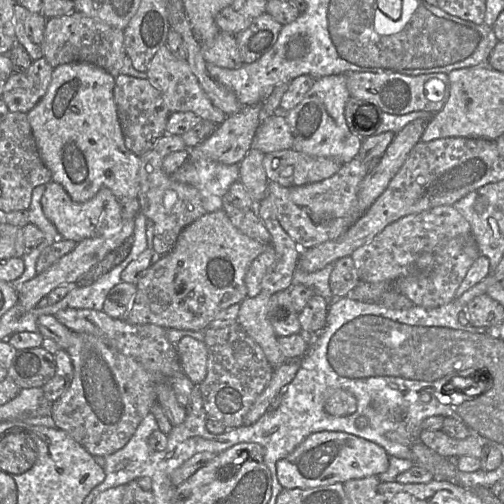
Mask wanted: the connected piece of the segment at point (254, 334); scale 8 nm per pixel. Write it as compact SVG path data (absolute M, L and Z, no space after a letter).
M261 291L256 297L246 297L240 304L236 322L262 348L268 362L276 369L287 360L279 348L278 336L268 318L271 296Z

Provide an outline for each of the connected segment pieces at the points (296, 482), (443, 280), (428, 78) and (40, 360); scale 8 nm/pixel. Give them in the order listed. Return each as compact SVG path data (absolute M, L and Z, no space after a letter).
M320 431L307 436L290 454L276 463L277 478L284 489L307 489L378 476L389 467L385 449L369 440L341 431Z
M441 205L396 220L350 257L360 281L392 283L414 305L436 308L455 299L467 271L480 255L470 223L452 205Z
M356 72L344 74L350 96L366 100L378 106L383 112L401 115L413 111L436 113L449 96L450 84L446 73L406 75L397 72Z
M42 346L18 350L7 371L21 389L42 388L56 373L55 355Z

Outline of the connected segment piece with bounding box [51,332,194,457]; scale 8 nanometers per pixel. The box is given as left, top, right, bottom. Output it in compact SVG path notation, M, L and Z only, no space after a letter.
M73 332L71 336L71 344L66 348L66 352L69 354L71 358L74 375L73 375L73 379L68 390L59 399L57 399L51 404L51 417L54 420L57 428L65 431L70 437L72 437L76 442L78 442L81 446L83 446L93 457L94 456L101 456L101 457L108 456L120 450L127 444L127 442L135 433L140 422L145 418L147 414L150 413L151 406L156 402L155 387L158 382L168 380L168 384L173 389L178 403L184 408L188 404L190 395L193 391L194 384L190 381L190 379L184 373L180 373L180 375L176 375L175 377L172 377L169 379L166 379L161 375L152 374L148 372L140 363L132 359L131 357L125 356L124 354L110 347L108 344L106 344L104 341L102 341L98 337L91 334Z

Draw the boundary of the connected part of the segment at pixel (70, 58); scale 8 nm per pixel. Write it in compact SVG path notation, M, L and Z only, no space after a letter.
M78 11L46 20L42 49L44 58L53 69L61 64L87 62L104 69L113 77L121 74L121 68L127 56L124 46L124 30Z

